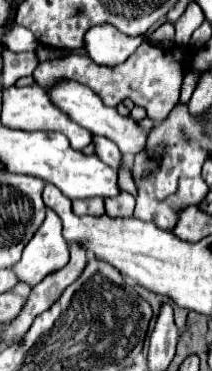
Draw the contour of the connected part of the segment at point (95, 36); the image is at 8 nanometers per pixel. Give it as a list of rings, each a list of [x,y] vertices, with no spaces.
[[[95,25],[85,33],[83,49],[97,65],[115,67],[123,63],[139,47],[139,43],[143,43],[143,39],[143,35],[127,37],[111,25]]]

